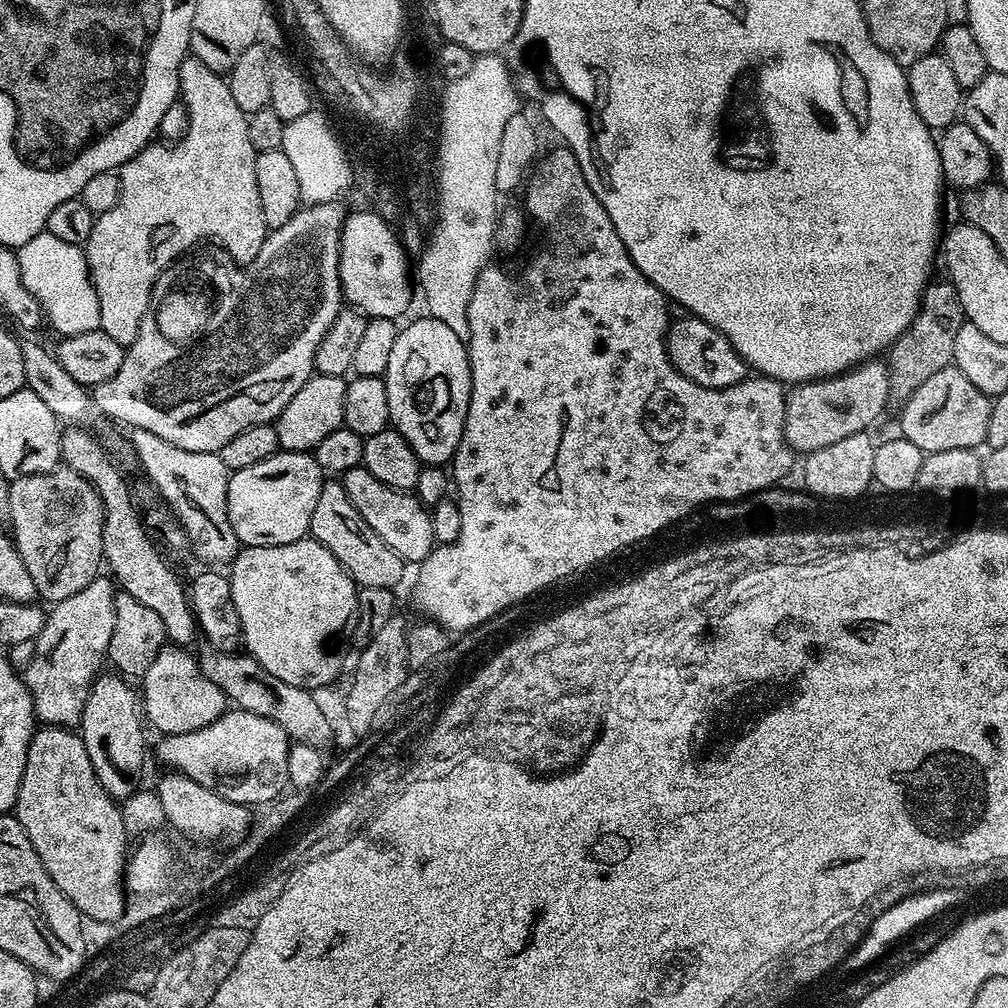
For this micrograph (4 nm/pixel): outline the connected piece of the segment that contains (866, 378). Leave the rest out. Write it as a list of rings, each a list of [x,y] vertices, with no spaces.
[[[876,358],[865,360],[837,376],[808,380],[787,389],[784,397],[784,437],[793,453],[822,450],[822,446],[830,446],[842,438],[850,438],[850,434],[871,429],[871,424],[883,414],[884,406],[889,403],[888,365],[880,362]]]

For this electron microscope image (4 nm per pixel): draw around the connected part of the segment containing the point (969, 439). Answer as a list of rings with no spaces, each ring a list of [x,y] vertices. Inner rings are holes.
[[[954,366],[938,370],[938,374],[926,378],[908,400],[903,401],[900,412],[899,435],[914,442],[924,453],[942,450],[979,449],[986,438],[986,426],[990,423],[992,400],[978,386],[972,385]]]

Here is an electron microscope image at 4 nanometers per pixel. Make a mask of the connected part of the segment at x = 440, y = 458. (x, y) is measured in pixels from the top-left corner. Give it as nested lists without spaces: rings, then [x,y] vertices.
[[[430,315],[412,320],[396,334],[394,350],[384,371],[386,398],[390,398],[390,424],[410,442],[424,466],[444,466],[458,450],[466,426],[466,410],[472,389],[468,346]]]

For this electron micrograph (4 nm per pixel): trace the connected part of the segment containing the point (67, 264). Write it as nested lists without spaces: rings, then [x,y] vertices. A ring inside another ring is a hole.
[[[45,230],[18,249],[16,261],[22,286],[34,294],[44,312],[47,327],[52,327],[57,337],[86,334],[99,328],[102,310],[98,306],[98,294],[92,285],[92,275],[88,273],[88,263],[81,245],[62,242],[62,238],[54,238],[54,234]]]

